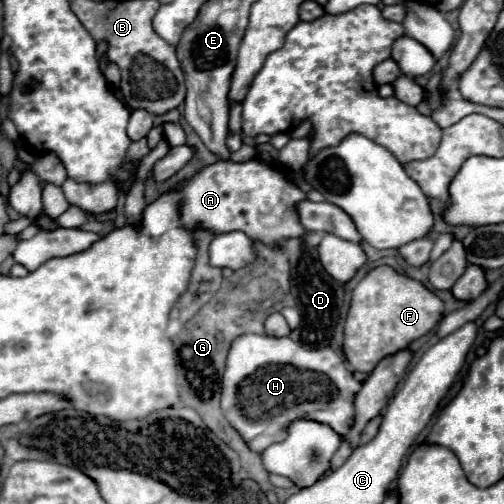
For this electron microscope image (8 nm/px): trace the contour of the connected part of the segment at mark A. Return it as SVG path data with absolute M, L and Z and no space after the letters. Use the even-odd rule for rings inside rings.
M258 158L248 162L218 160L216 164L204 166L198 174L194 174L194 178L180 182L180 190L184 194L180 222L190 230L196 226L218 234L242 230L252 240L260 240L264 244L278 244L284 238L302 236L306 232L294 210L294 204L304 200L306 194L296 184L288 182L284 172L264 164ZM280 204L282 212L276 212Z

